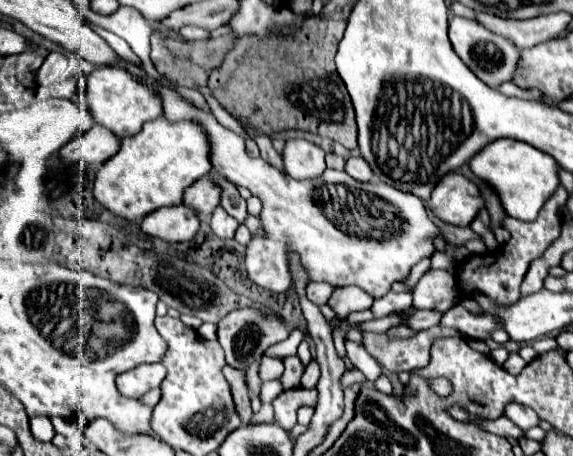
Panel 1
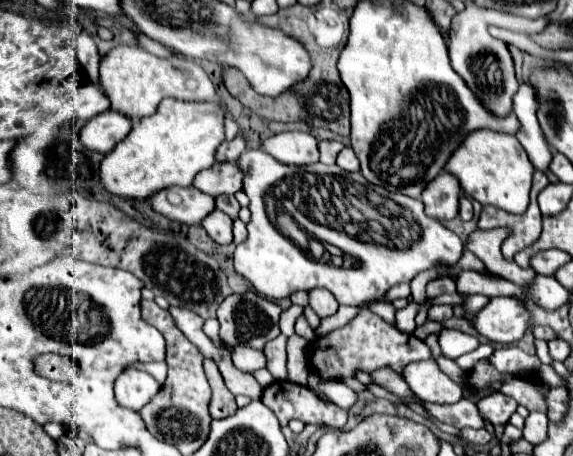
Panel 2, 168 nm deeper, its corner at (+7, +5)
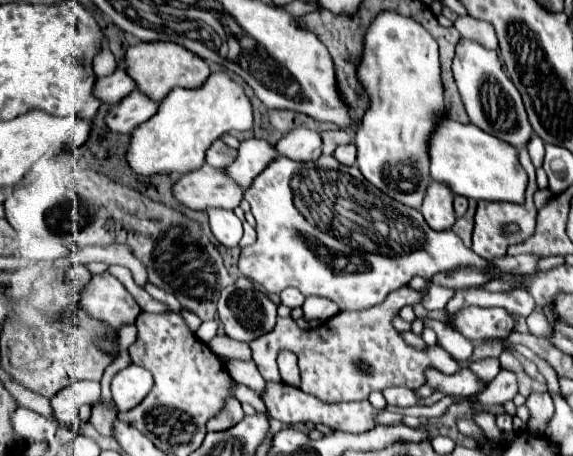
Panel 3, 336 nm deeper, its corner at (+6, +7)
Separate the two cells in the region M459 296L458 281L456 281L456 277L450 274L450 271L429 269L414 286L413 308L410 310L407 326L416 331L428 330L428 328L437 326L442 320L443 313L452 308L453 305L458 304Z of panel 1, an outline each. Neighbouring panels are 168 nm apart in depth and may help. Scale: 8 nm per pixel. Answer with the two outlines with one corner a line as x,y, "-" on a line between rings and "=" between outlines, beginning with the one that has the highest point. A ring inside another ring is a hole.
429,269
414,286
413,308
445,313
453,305
458,304
459,296
458,281
450,271
=
414,309
410,310
407,326
411,329
423,331
437,326
442,320
443,313
432,311
431,309

